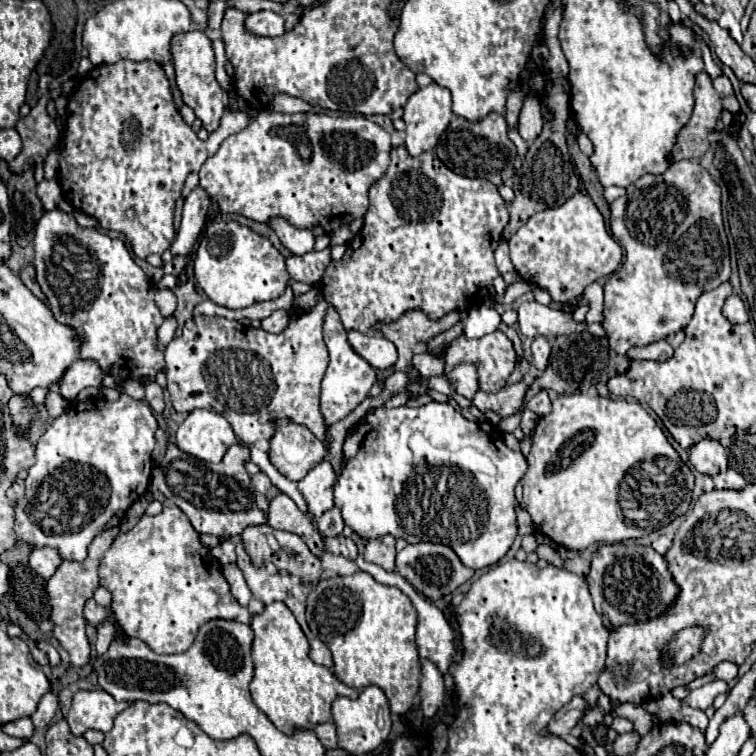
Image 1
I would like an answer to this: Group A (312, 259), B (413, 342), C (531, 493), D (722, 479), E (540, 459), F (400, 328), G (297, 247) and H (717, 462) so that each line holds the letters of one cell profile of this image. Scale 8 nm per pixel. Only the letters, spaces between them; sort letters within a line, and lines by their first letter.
A
B F
C E
D
G
H

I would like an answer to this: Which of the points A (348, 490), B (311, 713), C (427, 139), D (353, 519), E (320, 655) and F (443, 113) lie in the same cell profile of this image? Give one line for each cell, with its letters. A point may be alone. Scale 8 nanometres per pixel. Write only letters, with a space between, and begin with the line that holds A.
A D
B
C F
E

